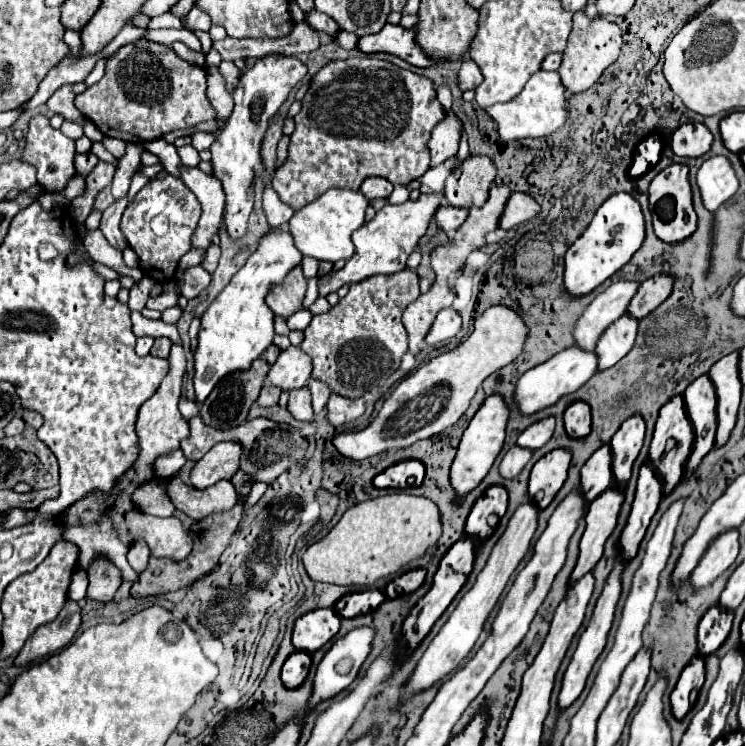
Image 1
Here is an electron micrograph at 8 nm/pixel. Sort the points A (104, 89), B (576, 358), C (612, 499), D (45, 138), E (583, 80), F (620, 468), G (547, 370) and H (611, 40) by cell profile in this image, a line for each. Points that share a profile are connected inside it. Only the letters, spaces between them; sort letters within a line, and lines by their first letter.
A
B G
C
D
E H
F

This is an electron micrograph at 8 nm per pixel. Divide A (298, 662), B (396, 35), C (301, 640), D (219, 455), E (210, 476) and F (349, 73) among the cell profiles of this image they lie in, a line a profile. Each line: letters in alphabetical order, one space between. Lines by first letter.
A
B
C
D E
F

